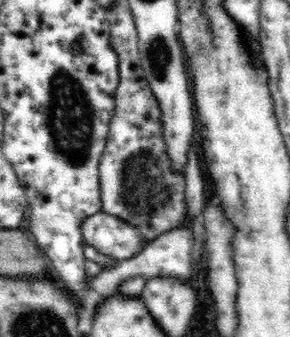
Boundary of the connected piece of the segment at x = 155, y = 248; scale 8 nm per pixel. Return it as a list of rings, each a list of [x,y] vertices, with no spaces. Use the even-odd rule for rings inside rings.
[[[190,225],[176,227],[169,233],[164,233],[156,239],[151,240],[146,246],[135,256],[128,260],[121,260],[115,266],[102,270],[98,275],[92,277],[90,286],[96,289],[98,294],[105,297],[111,296],[117,286],[126,279],[140,275],[145,280],[161,276],[162,278],[175,278],[180,282],[190,280],[192,272],[192,247],[194,237],[190,231]]]

